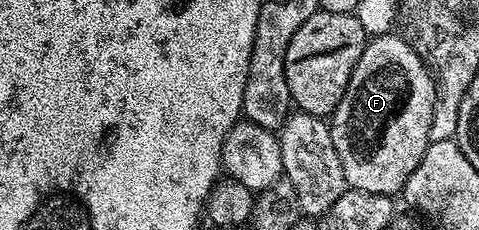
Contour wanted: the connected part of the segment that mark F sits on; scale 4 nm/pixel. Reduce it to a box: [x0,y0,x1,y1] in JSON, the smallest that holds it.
[328,32,434,196]

